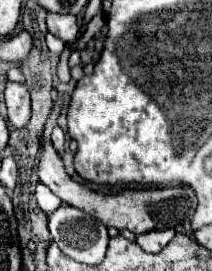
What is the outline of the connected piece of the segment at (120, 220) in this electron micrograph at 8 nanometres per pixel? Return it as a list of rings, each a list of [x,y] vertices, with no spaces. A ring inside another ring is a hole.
[[[42,138],[42,156],[38,162],[38,178],[46,184],[64,204],[80,208],[96,216],[104,226],[114,226],[118,230],[128,228],[134,234],[144,234],[150,230],[174,228],[176,232],[190,236],[190,220],[196,210],[196,196],[188,186],[170,186],[170,188],[142,188],[142,190],[122,190],[118,194],[102,194],[86,188],[80,182],[74,182],[62,164],[62,158],[56,154],[54,146]]]

